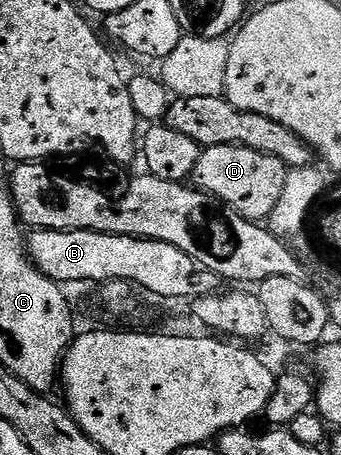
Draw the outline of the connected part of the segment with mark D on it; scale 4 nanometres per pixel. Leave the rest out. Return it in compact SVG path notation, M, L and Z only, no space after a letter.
M209 145L199 154L193 181L196 186L220 197L245 219L263 223L270 218L273 207L277 207L277 199L281 199L287 171L286 163L273 155L263 155L261 151L240 145Z

